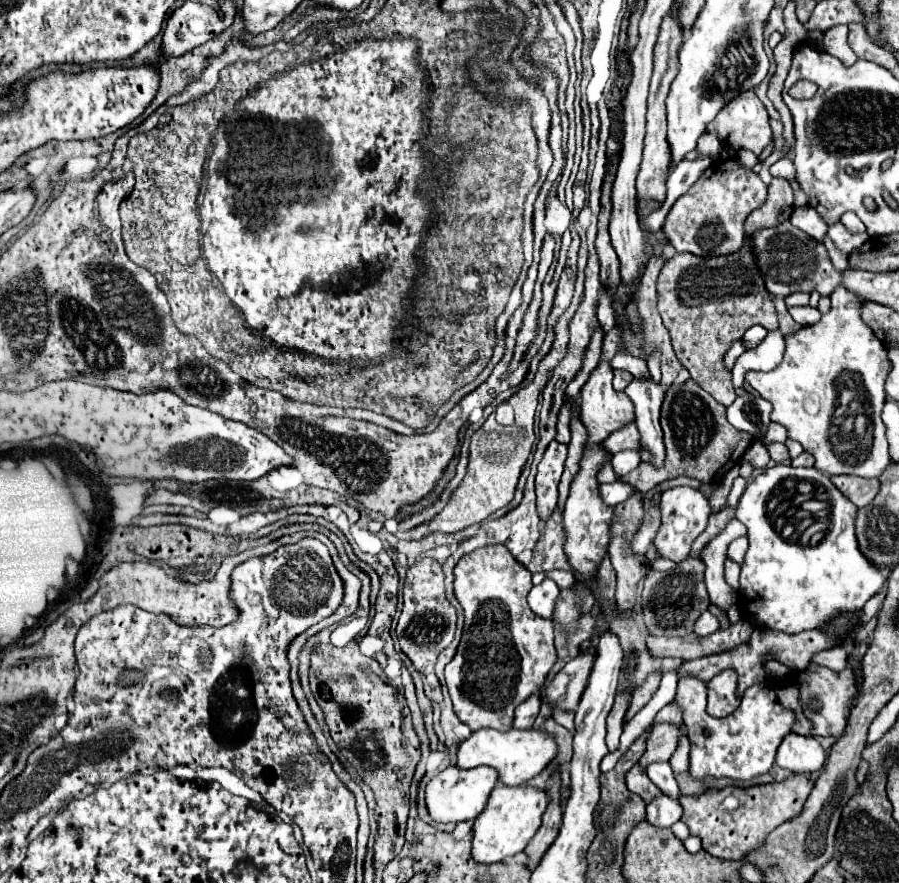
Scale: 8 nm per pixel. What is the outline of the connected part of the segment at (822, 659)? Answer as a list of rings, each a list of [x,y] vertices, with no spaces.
[[[834,647],[834,649],[826,649],[826,651],[820,651],[812,657],[814,663],[818,665],[824,665],[832,671],[844,671],[848,669],[848,653],[844,647]]]

